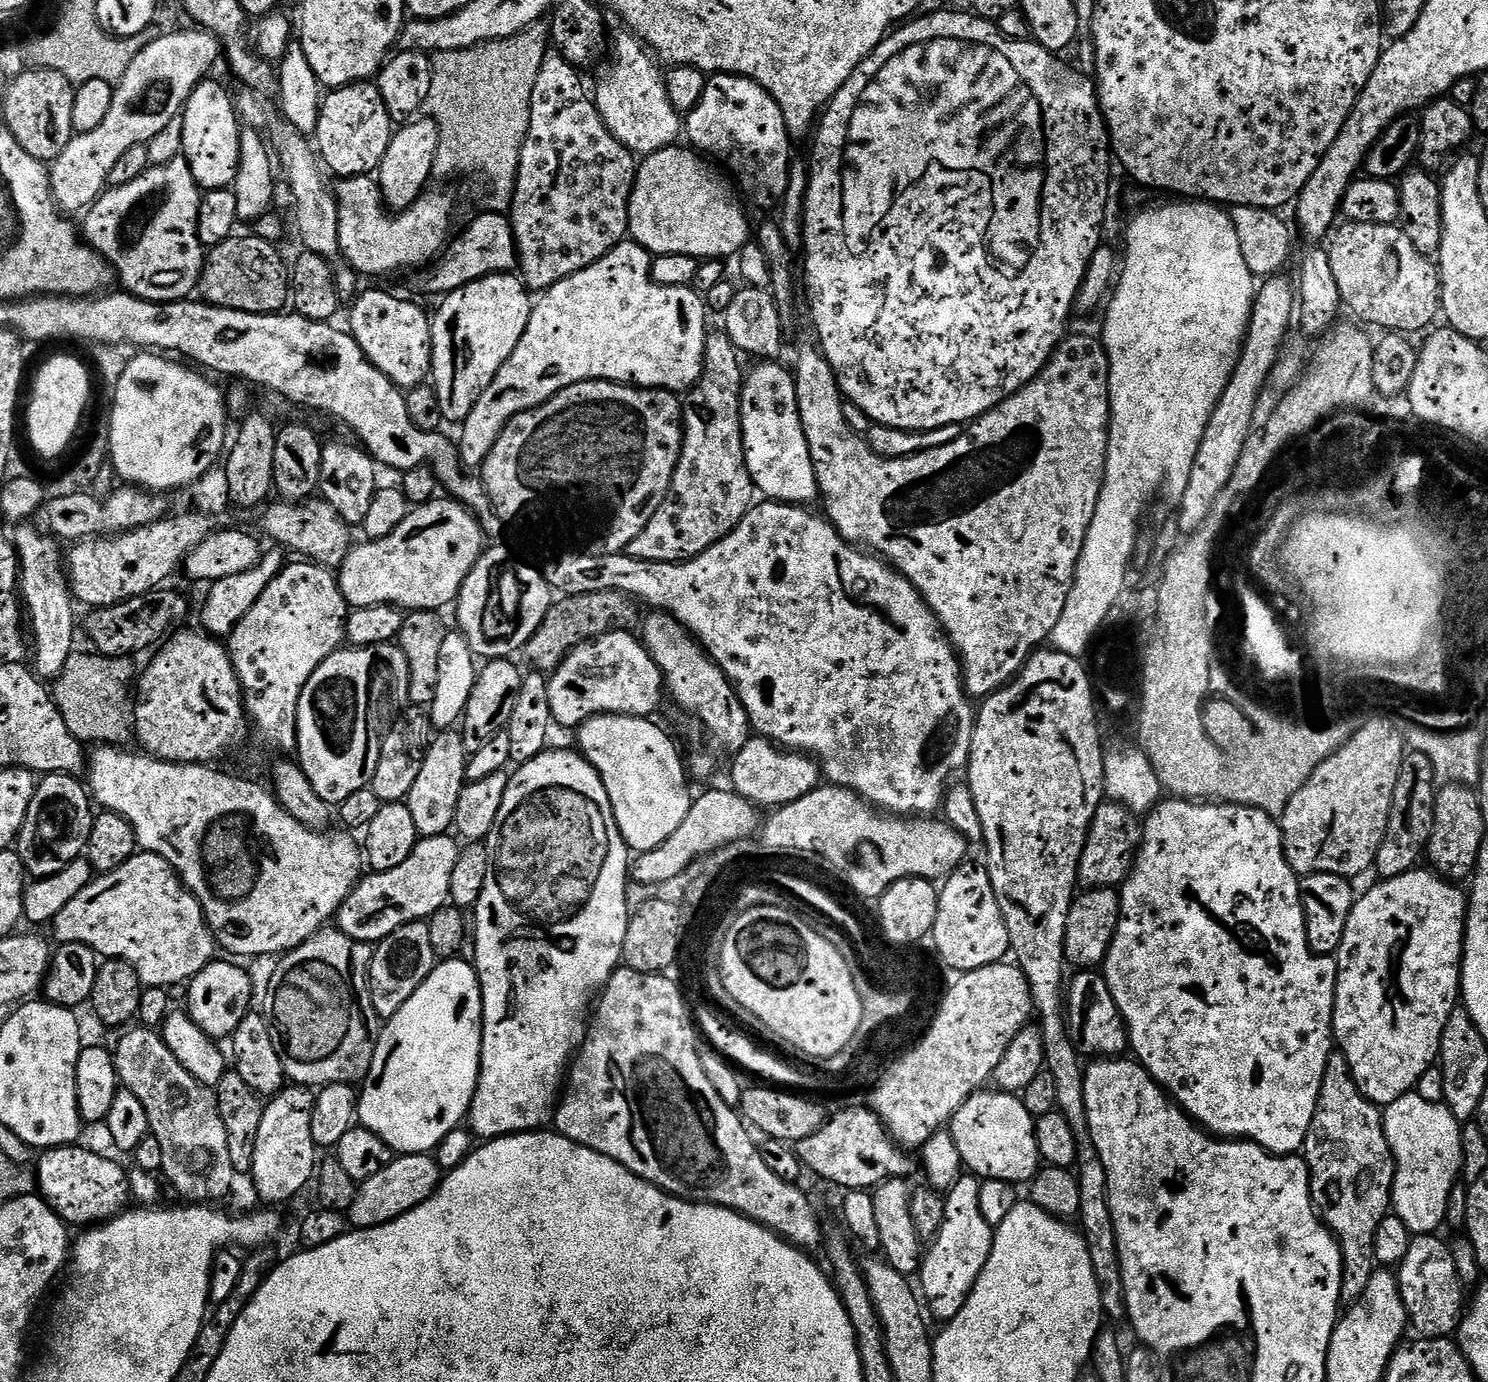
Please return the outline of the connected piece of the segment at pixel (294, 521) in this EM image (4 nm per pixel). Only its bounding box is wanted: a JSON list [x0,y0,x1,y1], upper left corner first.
[268,498,354,562]

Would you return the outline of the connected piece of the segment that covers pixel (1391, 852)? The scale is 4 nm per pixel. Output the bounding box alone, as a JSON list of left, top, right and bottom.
[1374,751,1438,880]

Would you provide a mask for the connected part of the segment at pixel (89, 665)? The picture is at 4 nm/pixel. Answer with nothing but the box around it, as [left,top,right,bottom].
[54,654,138,746]

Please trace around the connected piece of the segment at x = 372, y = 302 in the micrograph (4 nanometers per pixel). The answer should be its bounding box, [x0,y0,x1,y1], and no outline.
[347,292,432,390]

